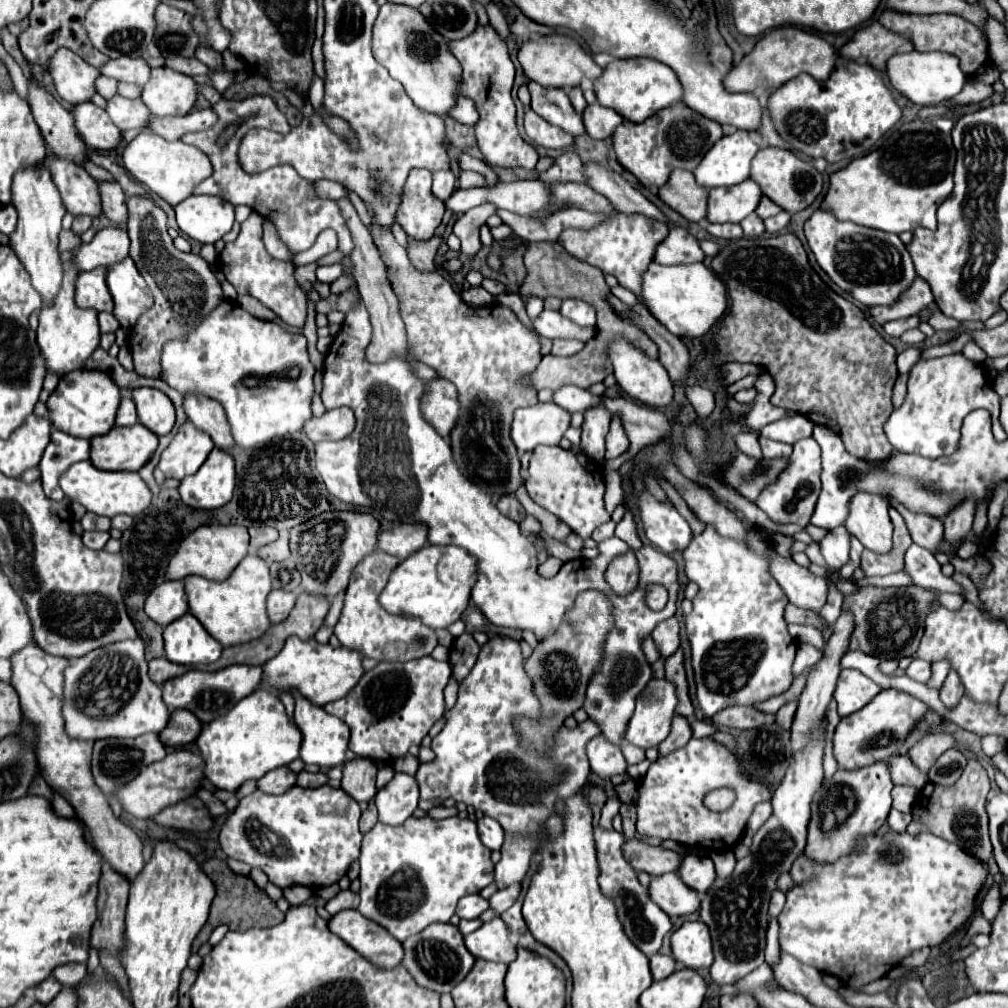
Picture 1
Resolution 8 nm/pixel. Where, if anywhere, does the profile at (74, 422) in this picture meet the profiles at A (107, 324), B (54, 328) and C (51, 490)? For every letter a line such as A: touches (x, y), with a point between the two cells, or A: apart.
A: apart
B: touches (72, 371)
C: touches (70, 433)

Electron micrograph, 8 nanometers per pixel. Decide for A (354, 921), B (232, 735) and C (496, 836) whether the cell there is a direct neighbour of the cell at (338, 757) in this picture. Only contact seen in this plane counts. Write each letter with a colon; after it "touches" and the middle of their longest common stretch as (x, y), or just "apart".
A: apart
B: touches (301, 735)
C: apart

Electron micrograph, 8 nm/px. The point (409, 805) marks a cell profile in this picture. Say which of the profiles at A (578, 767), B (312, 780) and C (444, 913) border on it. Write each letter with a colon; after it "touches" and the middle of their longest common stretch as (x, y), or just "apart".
A: touches (417, 786)
B: apart
C: touches (393, 825)

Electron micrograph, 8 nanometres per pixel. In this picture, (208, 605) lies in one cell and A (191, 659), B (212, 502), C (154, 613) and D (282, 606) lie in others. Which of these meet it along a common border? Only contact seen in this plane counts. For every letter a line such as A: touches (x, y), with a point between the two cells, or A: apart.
A: touches (206, 628)
B: apart
C: touches (185, 595)
D: touches (266, 607)

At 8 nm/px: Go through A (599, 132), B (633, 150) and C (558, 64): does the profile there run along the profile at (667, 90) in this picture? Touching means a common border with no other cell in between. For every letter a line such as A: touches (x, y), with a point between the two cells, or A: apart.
A: touches (611, 109)
B: touches (652, 115)
C: touches (598, 76)

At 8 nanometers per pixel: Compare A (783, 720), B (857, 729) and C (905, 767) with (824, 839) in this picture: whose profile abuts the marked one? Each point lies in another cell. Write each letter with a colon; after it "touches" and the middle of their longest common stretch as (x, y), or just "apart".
A: apart
B: touches (862, 767)
C: touches (889, 773)

